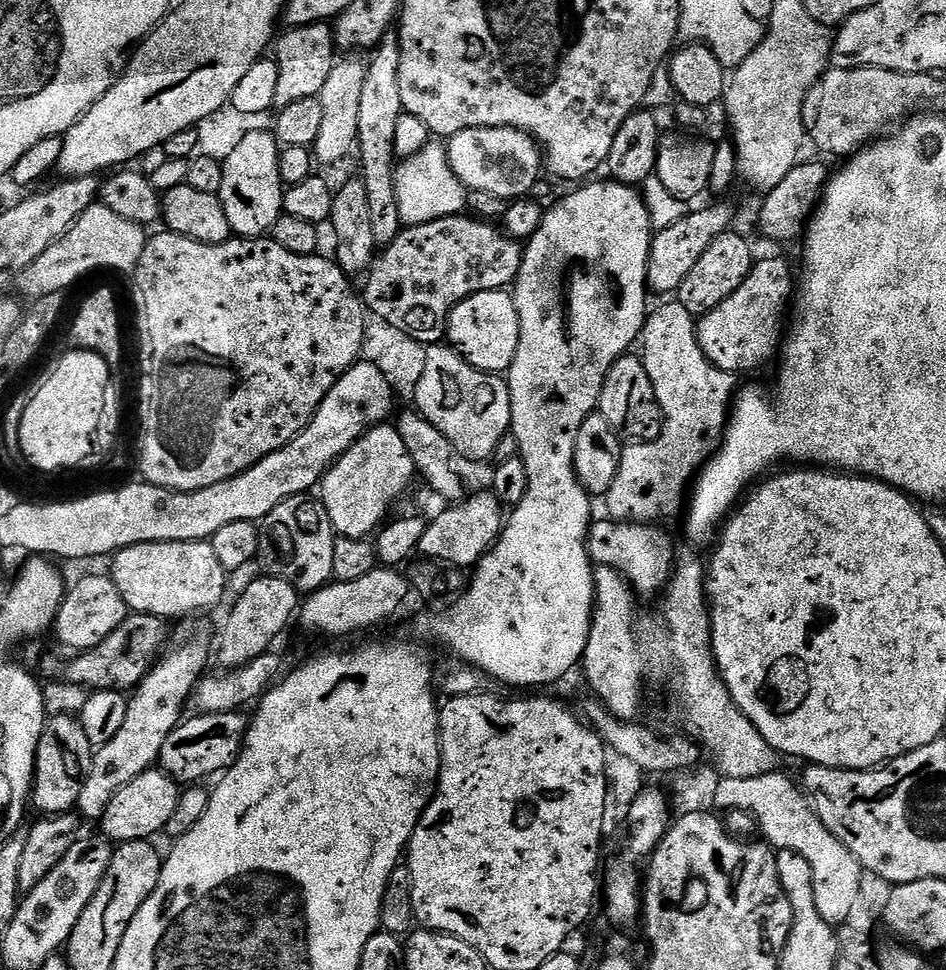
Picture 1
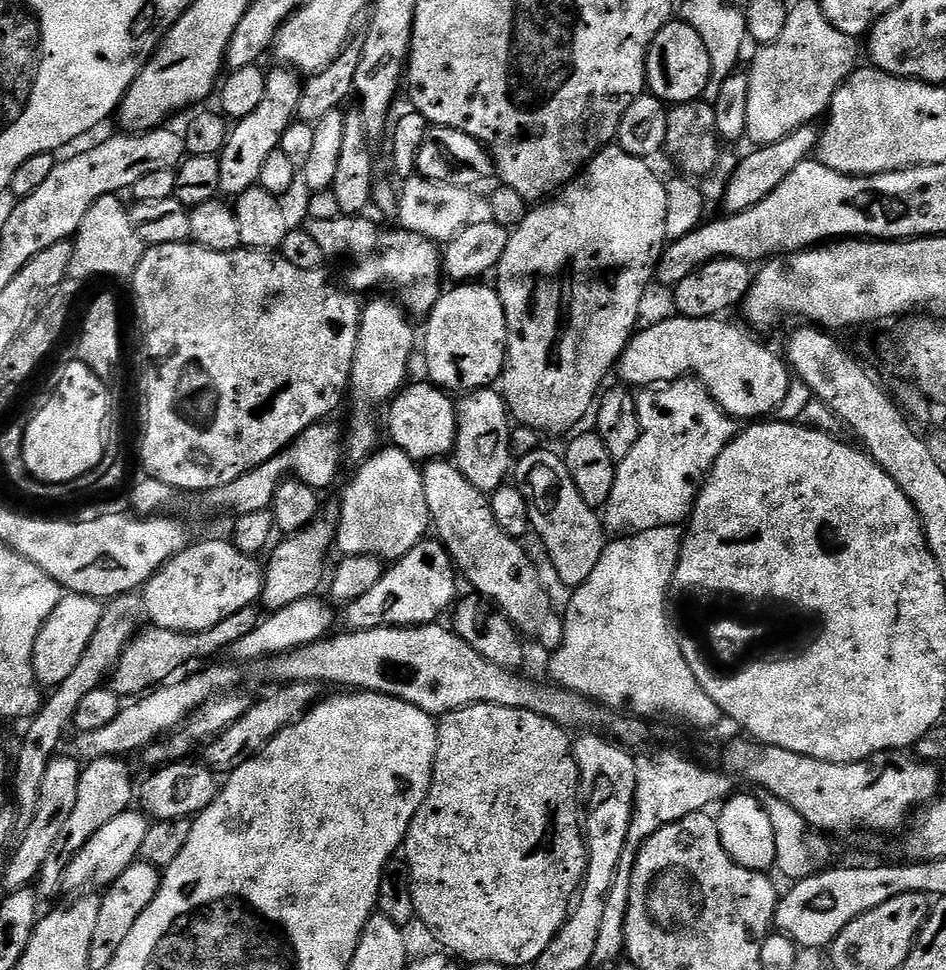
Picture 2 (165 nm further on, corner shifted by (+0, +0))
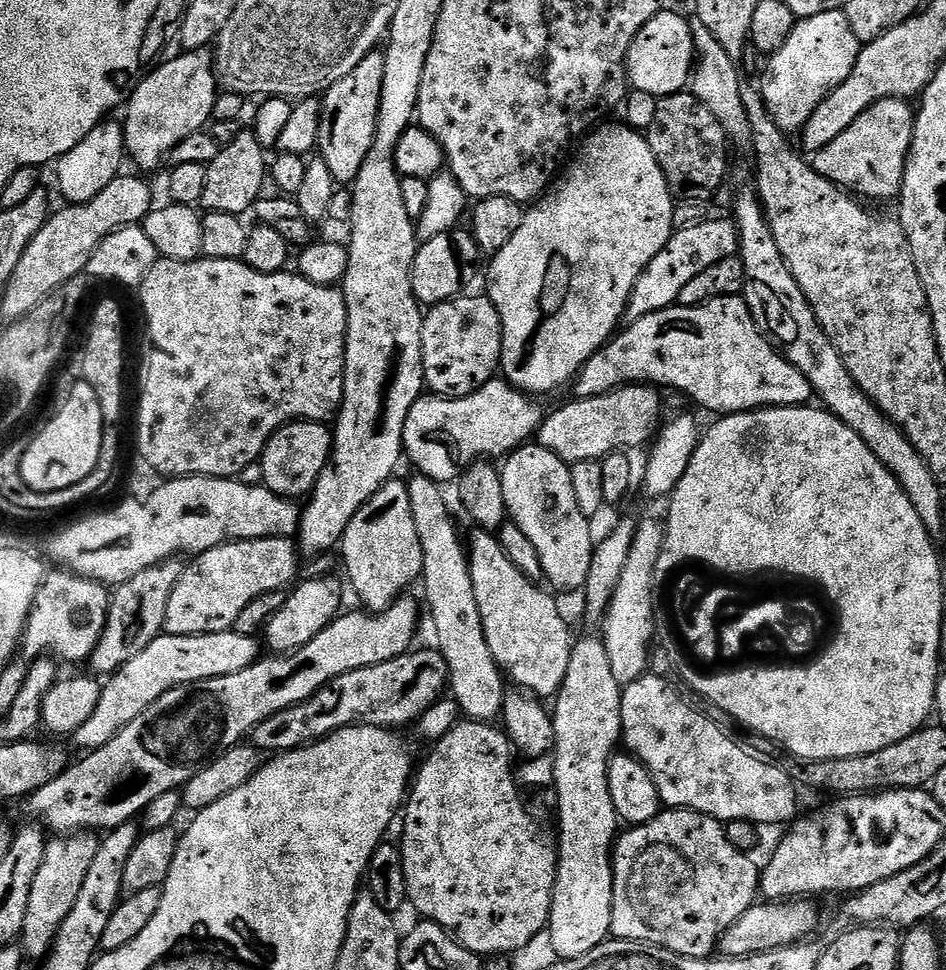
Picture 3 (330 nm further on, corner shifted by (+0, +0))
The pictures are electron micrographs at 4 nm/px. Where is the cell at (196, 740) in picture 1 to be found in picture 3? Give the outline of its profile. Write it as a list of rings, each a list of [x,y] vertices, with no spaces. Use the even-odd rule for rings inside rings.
[[[429,646],[419,652],[413,651],[396,660],[382,662],[378,666],[366,666],[362,670],[350,670],[331,680],[306,702],[298,702],[278,714],[270,714],[266,722],[250,733],[253,748],[264,754],[292,752],[329,736],[340,728],[351,728],[353,724],[365,724],[375,728],[403,729],[403,724],[415,725],[445,695],[449,687],[446,658],[435,647]]]

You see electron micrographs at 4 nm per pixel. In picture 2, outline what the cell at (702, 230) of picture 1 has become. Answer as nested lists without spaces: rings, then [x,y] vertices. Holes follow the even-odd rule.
[[[815,123],[804,124],[794,134],[782,138],[773,144],[753,147],[749,156],[741,155],[739,164],[729,178],[728,185],[725,186],[724,197],[722,199],[723,211],[731,214],[750,210],[750,206],[758,206],[766,194],[778,190],[778,186],[798,166],[803,160],[809,159],[816,151],[816,143],[820,140],[820,128]]]

